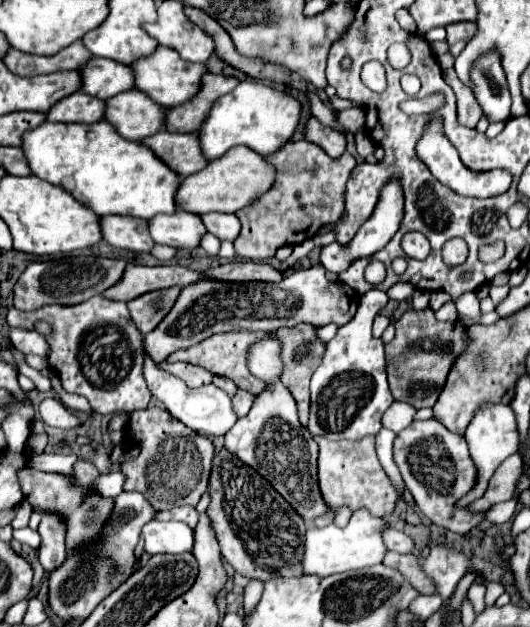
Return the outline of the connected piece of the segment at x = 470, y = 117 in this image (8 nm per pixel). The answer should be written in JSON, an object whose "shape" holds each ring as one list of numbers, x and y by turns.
{"shape":[[448,69,444,73,444,77,446,77,448,85,456,93,456,99,458,99,458,121,460,121,460,125,464,125,464,127,476,127,476,123,482,117,482,113,480,113,480,107,478,107,478,101,474,97,474,93,468,87,462,85,462,81,456,77,454,69]]}

